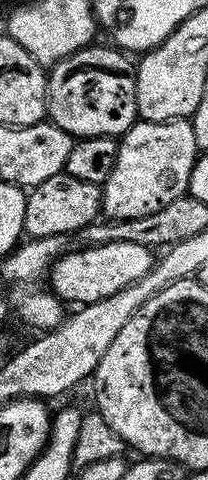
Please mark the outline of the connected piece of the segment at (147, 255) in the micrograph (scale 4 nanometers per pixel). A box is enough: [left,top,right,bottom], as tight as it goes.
[49,242,155,305]

